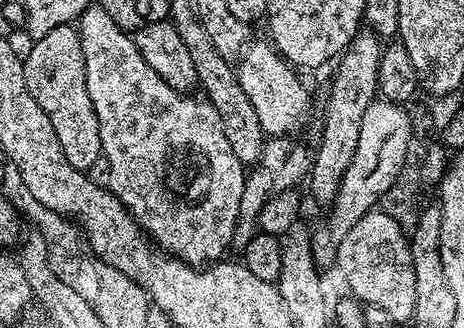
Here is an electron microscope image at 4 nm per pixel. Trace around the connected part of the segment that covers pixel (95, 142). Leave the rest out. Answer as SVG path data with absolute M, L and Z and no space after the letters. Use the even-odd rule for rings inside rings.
M86 60L80 66L56 66L56 74L44 74L44 82L40 82L40 66L24 66L26 88L30 88L30 96L38 100L42 112L50 116L50 124L54 124L54 132L58 132L58 144L62 144L62 152L66 152L66 160L74 164L74 168L88 172L91 166L101 161L102 136L98 132L98 116L94 116L94 104L90 104L90 92L86 92Z

